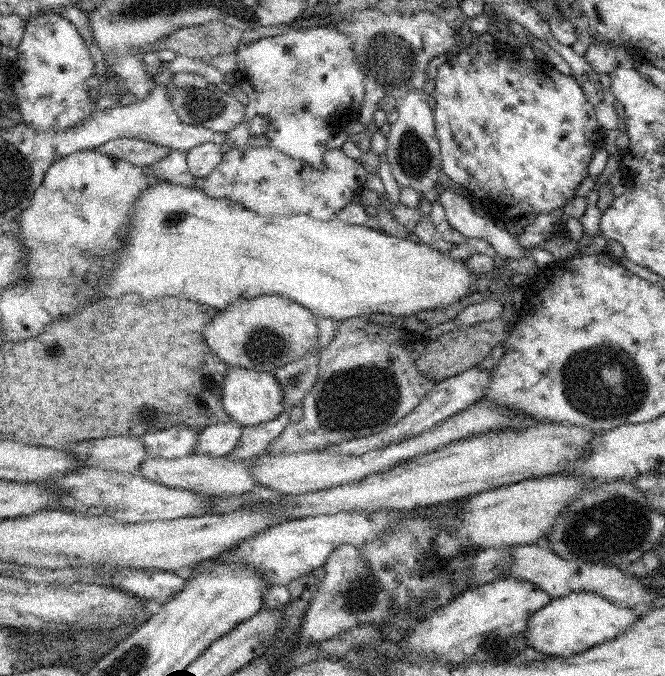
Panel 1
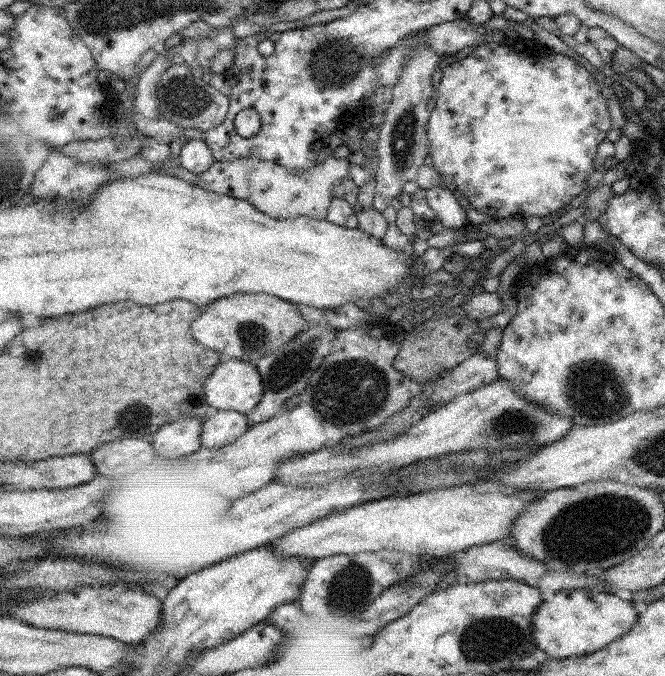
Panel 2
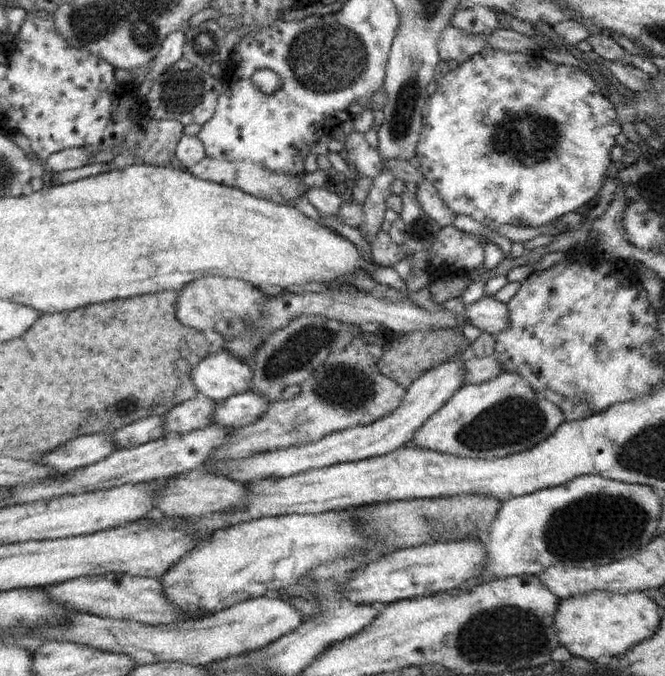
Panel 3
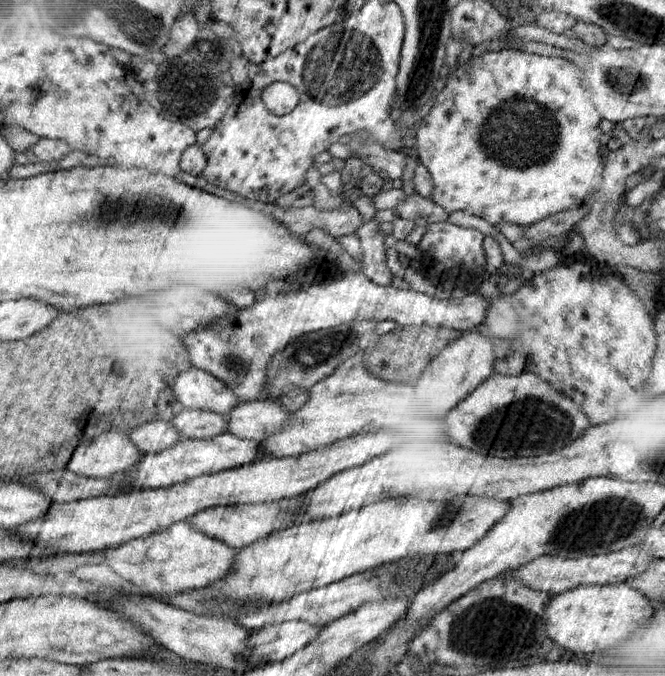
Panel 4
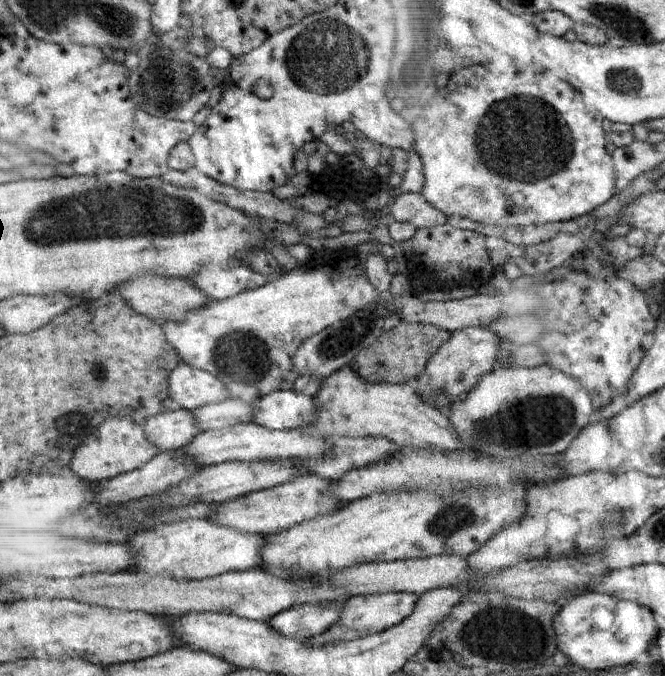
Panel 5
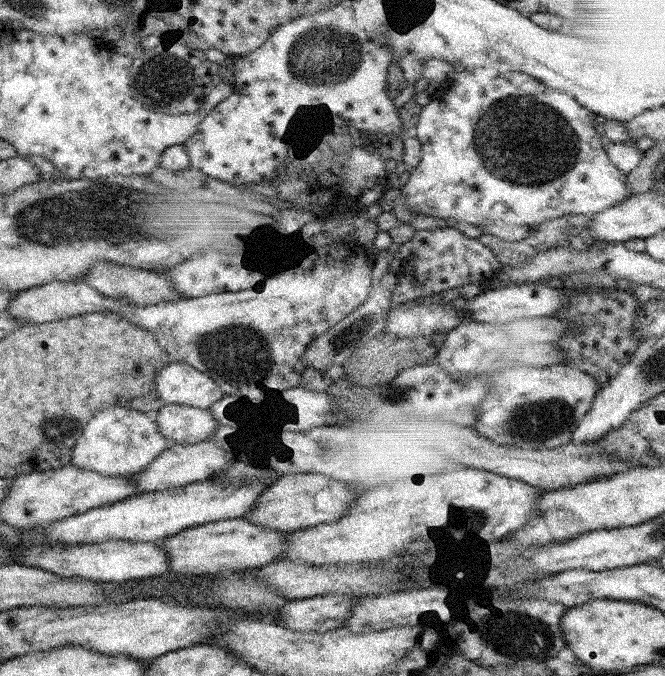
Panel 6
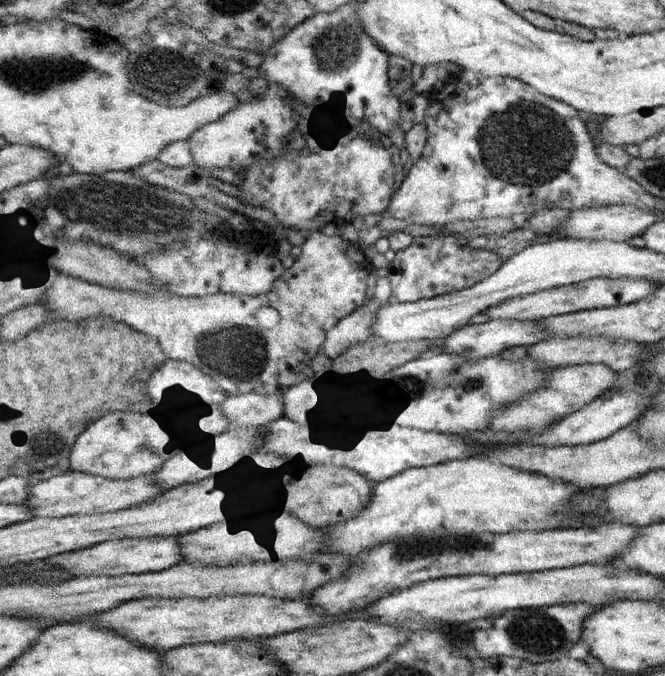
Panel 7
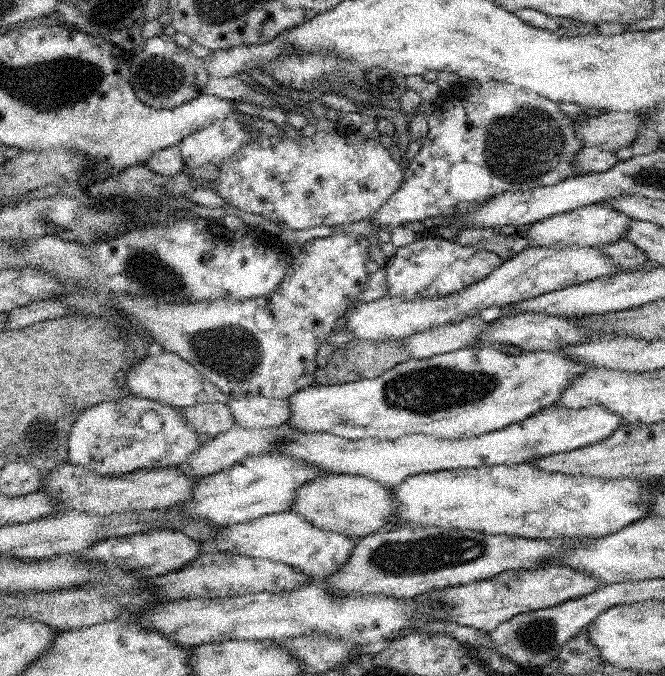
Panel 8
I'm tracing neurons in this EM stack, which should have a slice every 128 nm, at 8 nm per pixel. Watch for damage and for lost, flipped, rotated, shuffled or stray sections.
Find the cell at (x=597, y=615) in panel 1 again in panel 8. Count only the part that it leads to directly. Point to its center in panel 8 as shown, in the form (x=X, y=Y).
(x=650, y=637)

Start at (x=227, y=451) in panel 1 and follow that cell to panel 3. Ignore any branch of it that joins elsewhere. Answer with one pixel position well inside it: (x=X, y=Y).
(x=242, y=410)

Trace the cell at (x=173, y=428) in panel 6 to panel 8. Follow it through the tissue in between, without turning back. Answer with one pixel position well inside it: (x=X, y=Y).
(x=211, y=420)

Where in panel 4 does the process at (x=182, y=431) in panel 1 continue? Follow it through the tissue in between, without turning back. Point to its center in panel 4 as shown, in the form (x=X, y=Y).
(x=193, y=425)

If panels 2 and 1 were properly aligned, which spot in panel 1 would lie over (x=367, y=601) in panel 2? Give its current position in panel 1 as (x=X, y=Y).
(x=375, y=601)

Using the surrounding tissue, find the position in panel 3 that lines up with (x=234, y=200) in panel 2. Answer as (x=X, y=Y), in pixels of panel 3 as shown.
(x=229, y=192)

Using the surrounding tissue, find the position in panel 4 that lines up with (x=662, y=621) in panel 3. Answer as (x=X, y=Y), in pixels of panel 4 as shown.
(x=646, y=611)

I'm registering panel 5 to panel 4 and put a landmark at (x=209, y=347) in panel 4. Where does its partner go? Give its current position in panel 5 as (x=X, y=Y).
(x=215, y=342)

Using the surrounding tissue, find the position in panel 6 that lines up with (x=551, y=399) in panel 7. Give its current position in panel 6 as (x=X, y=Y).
(x=551, y=402)

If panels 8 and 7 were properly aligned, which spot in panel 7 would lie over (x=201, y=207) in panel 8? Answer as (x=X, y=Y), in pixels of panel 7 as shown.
(x=206, y=205)

